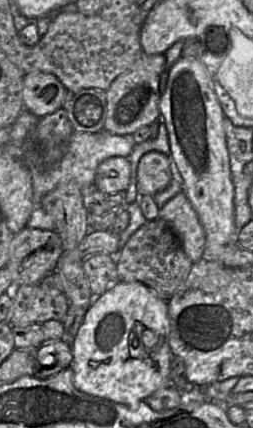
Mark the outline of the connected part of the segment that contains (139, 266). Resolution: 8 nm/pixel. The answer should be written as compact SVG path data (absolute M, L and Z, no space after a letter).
M158 218L139 228L122 248L117 263L118 280L142 283L168 302L185 282L193 264L168 223Z

